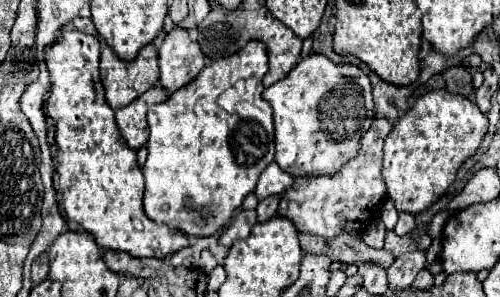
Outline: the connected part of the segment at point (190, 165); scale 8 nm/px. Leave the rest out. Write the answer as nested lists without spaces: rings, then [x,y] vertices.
[[[253,40],[233,58],[223,58],[205,66],[189,86],[173,92],[163,104],[149,108],[149,156],[143,166],[143,210],[151,220],[165,222],[185,236],[213,236],[231,222],[245,196],[255,190],[261,172],[275,158],[273,110],[261,96],[261,80],[267,74],[267,68],[265,44]]]

